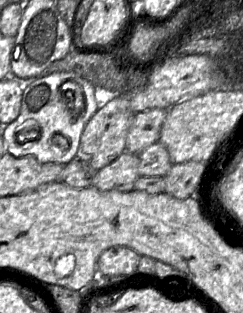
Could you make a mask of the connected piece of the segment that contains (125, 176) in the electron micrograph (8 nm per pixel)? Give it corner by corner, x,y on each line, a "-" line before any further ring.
125,151
95,173
91,186
100,191
132,191
136,180
140,177
138,167
138,154

